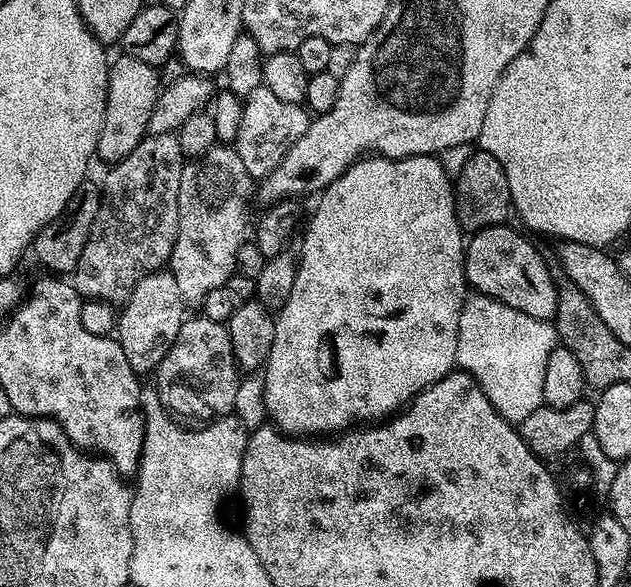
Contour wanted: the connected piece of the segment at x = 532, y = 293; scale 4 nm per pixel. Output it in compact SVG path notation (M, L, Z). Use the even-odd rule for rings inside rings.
M510 224L489 226L469 235L465 243L469 289L492 300L500 300L500 304L508 304L508 308L516 308L516 312L524 312L524 316L536 316L550 322L558 303L558 289L551 267L546 267L537 248L524 235L517 234L514 228Z

